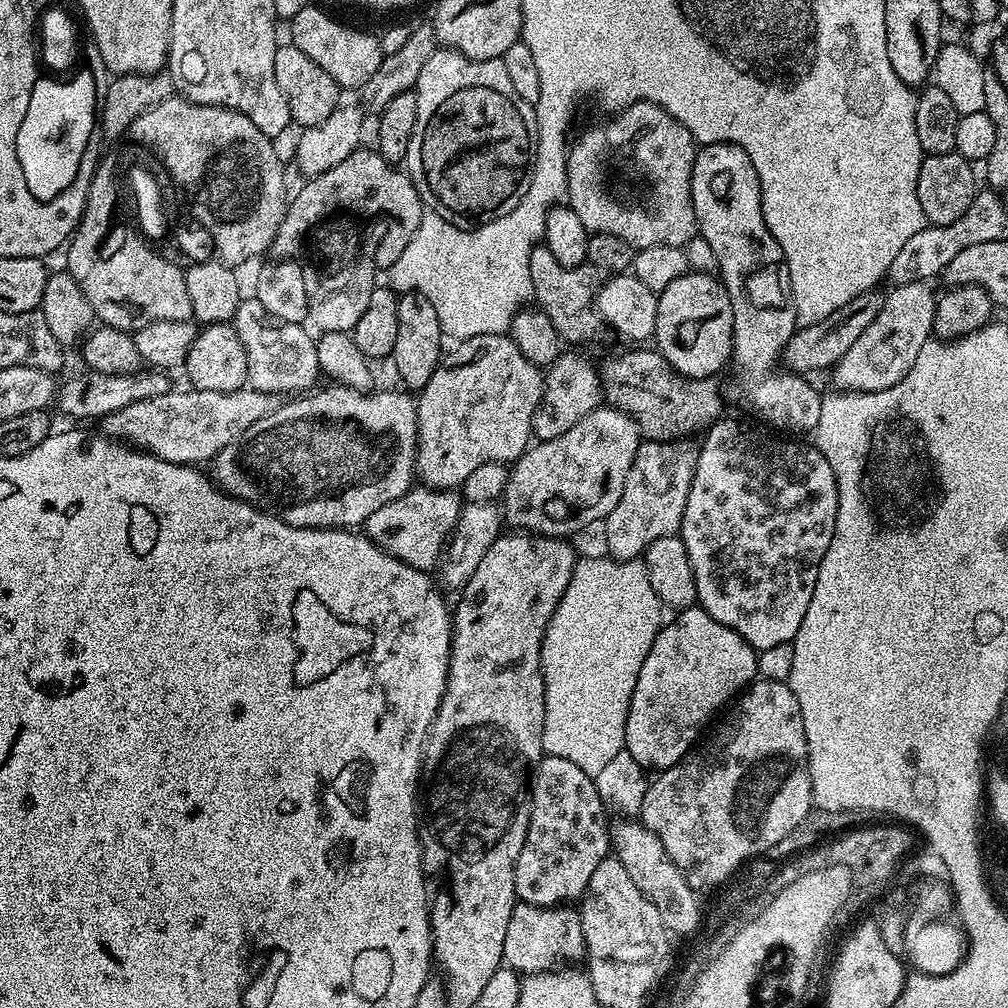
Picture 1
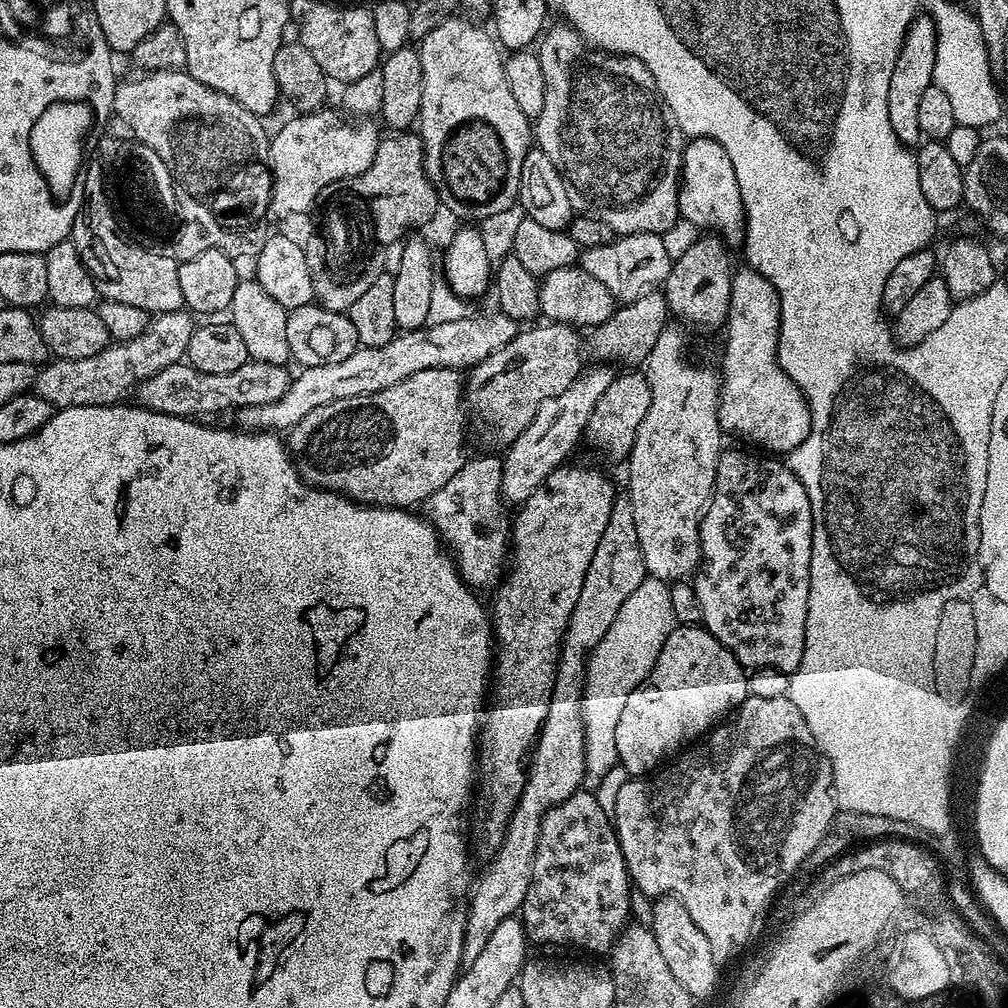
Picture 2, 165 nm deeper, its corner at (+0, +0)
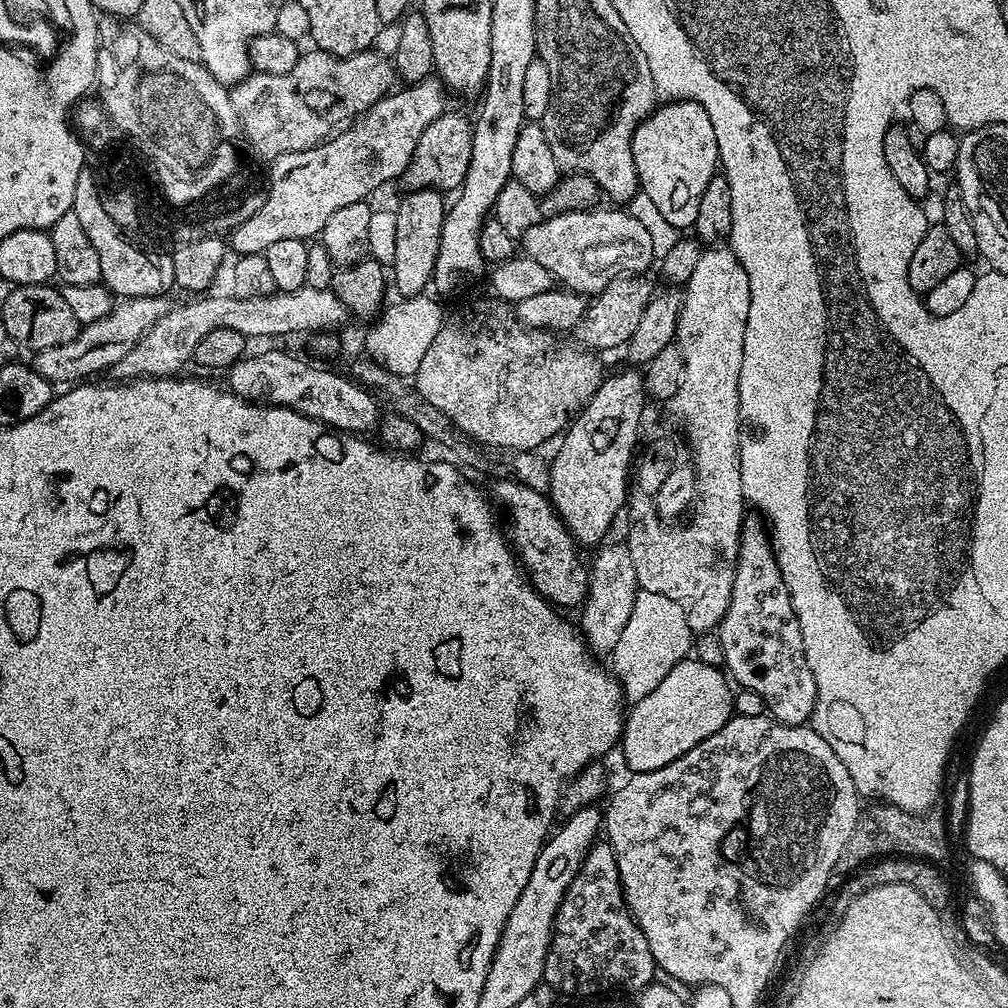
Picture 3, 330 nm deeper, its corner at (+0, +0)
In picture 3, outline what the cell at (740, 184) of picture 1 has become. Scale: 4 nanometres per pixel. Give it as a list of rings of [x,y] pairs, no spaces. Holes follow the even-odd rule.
[[[693,100],[661,103],[634,130],[632,153],[639,191],[649,196],[671,226],[691,229],[698,218],[702,190],[710,186],[710,178],[717,175],[720,164],[718,138],[714,138],[710,114]]]

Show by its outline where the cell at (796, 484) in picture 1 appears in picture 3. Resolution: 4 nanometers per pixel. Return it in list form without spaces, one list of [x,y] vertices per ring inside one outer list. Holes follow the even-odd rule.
[[[756,514],[745,515],[744,525],[740,527],[740,545],[736,554],[734,588],[730,590],[730,606],[726,606],[726,614],[718,625],[718,635],[724,651],[723,667],[740,688],[749,688],[754,690],[754,694],[762,694],[767,715],[773,720],[783,724],[807,725],[816,705],[814,674],[806,662],[802,630],[788,587],[782,578],[782,570],[776,561],[776,553],[772,551],[769,529],[759,515],[752,515]]]

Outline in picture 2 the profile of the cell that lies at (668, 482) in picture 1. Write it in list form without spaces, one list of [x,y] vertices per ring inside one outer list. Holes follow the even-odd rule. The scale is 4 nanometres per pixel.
[[[620,494],[617,495],[616,501],[614,502],[614,506],[610,510],[610,522],[606,522],[606,530],[602,533],[602,538],[598,542],[598,550],[594,550],[594,558],[590,558],[590,570],[586,570],[586,582],[582,582],[582,594],[578,594],[578,603],[574,606],[574,614],[570,614],[570,622],[568,623],[568,629],[564,631],[564,640],[560,643],[560,661],[558,662],[558,666],[556,667],[556,681],[554,682],[554,686],[552,687],[552,701],[550,702],[550,706],[546,710],[546,718],[544,719],[544,724],[540,727],[540,734],[536,737],[536,742],[534,745],[534,751],[530,757],[530,763],[527,765],[526,768],[526,779],[524,782],[524,789],[522,790],[522,794],[520,795],[520,800],[516,804],[516,809],[512,812],[512,817],[508,820],[508,828],[504,832],[504,840],[500,843],[500,847],[495,849],[494,856],[496,858],[493,860],[492,865],[489,866],[488,869],[484,872],[484,877],[477,879],[475,881],[474,887],[471,889],[470,892],[470,901],[468,903],[468,922],[466,924],[466,930],[464,931],[464,945],[462,946],[462,958],[460,959],[461,965],[467,966],[474,962],[474,958],[478,958],[478,954],[482,954],[482,950],[486,947],[486,942],[490,938],[490,934],[494,934],[495,927],[498,926],[498,922],[502,922],[506,918],[510,916],[516,916],[519,913],[520,907],[524,904],[524,899],[526,898],[526,890],[530,886],[530,878],[532,877],[532,863],[534,862],[534,854],[536,853],[536,847],[538,846],[538,834],[540,833],[540,827],[542,826],[542,818],[546,815],[551,808],[557,808],[559,804],[562,802],[566,802],[566,798],[570,798],[575,794],[575,792],[581,791],[582,785],[580,783],[585,783],[586,780],[586,773],[584,770],[584,719],[582,718],[582,697],[584,697],[584,680],[588,676],[588,657],[591,656],[592,651],[596,649],[598,646],[598,642],[602,642],[602,638],[606,638],[606,630],[610,630],[610,626],[614,626],[614,618],[618,618],[618,610],[622,610],[622,602],[626,602],[626,598],[630,598],[630,594],[634,594],[634,590],[638,590],[638,586],[644,581],[646,573],[644,571],[644,563],[642,562],[642,550],[638,546],[638,530],[634,530],[634,510],[632,509],[632,501],[628,499],[627,495]]]

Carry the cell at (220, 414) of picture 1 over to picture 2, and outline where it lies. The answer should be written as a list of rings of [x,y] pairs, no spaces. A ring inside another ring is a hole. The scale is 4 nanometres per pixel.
[[[499,310],[480,312],[477,316],[469,314],[455,322],[428,324],[423,328],[415,328],[413,332],[401,331],[395,338],[388,340],[386,346],[375,343],[369,348],[360,346],[354,353],[301,367],[301,372],[291,377],[286,394],[282,394],[278,402],[239,409],[239,427],[244,430],[290,430],[295,424],[302,422],[302,418],[306,418],[310,410],[318,410],[318,406],[326,406],[342,398],[358,398],[381,392],[386,390],[386,386],[402,382],[402,378],[410,378],[410,374],[418,374],[418,370],[471,370],[490,358],[490,354],[502,350],[506,342],[516,337],[517,331],[517,321],[511,320]]]

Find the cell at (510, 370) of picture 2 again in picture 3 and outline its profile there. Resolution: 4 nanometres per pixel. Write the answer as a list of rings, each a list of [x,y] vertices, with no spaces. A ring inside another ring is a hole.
[[[625,274],[611,280],[601,292],[591,297],[581,320],[575,326],[575,343],[600,354],[604,354],[607,348],[623,349],[634,334],[634,329],[653,295],[654,289],[648,285],[648,278],[644,274]]]

